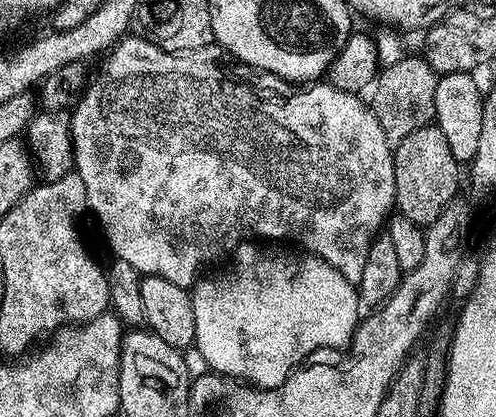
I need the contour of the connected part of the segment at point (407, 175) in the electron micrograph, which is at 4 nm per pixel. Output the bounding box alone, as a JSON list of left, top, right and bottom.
[393,126,463,226]

